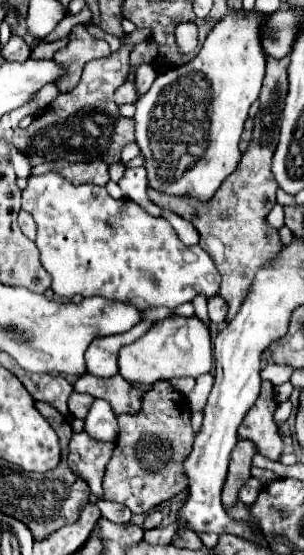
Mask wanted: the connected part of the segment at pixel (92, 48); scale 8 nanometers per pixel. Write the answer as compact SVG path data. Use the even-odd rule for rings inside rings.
M79 23L73 27L73 31L69 33L69 43L59 49L55 53L57 63L63 67L63 75L57 79L57 87L61 93L71 91L79 79L81 79L81 71L83 65L91 59L101 59L109 55L109 45L101 39L95 39L87 33L85 25Z

